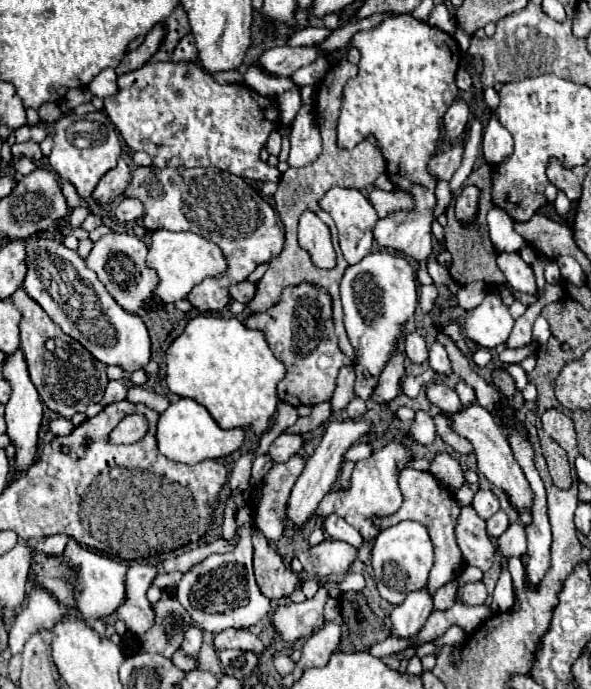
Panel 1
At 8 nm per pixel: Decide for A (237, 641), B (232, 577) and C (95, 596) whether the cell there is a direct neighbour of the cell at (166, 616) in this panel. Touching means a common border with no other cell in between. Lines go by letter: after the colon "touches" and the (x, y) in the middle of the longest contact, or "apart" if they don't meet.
A: apart
B: touches (184, 608)
C: apart

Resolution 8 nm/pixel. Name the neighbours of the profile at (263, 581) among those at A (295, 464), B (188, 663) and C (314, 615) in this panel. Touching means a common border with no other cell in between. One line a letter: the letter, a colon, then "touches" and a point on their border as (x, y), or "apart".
A: touches (264, 536)
B: apart
C: touches (280, 599)

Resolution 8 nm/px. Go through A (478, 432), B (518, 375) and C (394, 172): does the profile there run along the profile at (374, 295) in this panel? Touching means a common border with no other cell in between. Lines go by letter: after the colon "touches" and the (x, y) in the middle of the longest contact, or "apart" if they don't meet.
A: apart
B: apart
C: touches (396, 253)

